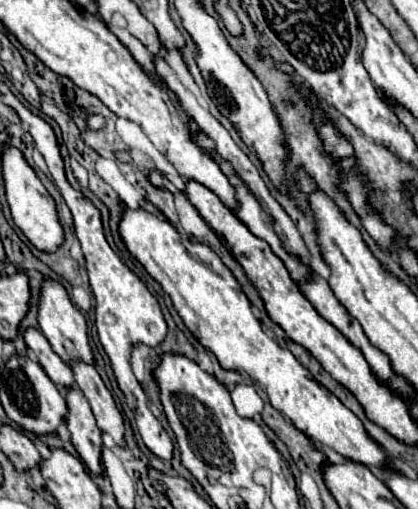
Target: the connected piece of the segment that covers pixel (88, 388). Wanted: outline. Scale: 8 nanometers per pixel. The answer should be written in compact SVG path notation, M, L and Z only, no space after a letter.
M73 362L69 366L75 374L75 384L91 404L91 410L95 414L95 420L101 432L109 434L117 446L125 446L123 416L117 410L117 404L111 392L107 390L107 386L103 384L101 376L97 374L97 370L85 362Z

